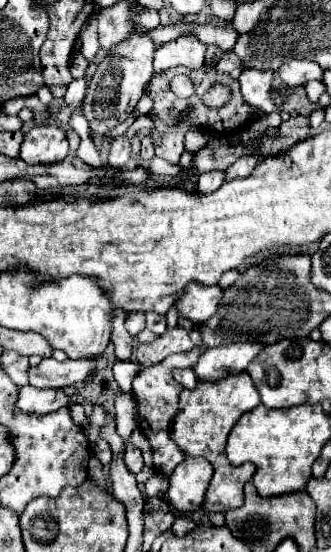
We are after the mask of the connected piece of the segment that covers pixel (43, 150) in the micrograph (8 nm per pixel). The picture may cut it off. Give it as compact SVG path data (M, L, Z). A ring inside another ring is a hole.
M38 125L24 135L20 157L30 165L60 163L68 155L66 131L56 125Z

